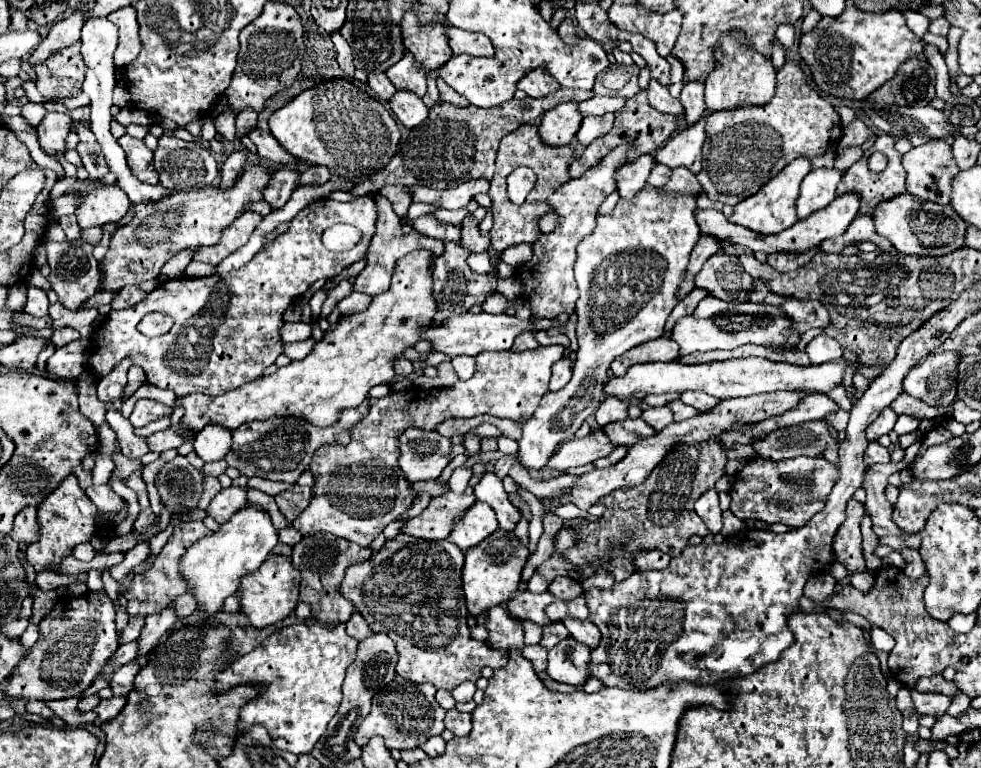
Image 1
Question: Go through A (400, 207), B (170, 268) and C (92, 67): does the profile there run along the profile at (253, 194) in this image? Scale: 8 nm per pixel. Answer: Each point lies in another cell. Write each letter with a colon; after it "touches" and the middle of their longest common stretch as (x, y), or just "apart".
A: apart
B: touches (172, 258)
C: touches (151, 200)

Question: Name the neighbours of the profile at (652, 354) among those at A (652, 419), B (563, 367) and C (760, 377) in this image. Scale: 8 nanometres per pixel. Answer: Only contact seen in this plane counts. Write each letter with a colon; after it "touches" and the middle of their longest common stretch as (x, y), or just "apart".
A: apart
B: apart
C: touches (644, 362)

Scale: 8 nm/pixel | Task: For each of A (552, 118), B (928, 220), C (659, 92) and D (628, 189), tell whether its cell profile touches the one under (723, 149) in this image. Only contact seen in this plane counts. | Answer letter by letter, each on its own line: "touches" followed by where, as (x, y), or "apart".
A: apart
B: apart
C: apart
D: apart

